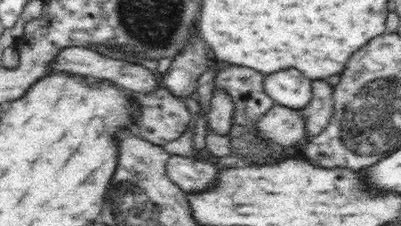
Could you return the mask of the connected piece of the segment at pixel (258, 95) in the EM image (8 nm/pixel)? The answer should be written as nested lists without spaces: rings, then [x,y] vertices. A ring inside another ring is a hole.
[[[225,64],[218,70],[214,85],[215,88],[222,88],[232,99],[234,125],[246,127],[275,105],[263,90],[263,81],[261,72],[245,66]]]

